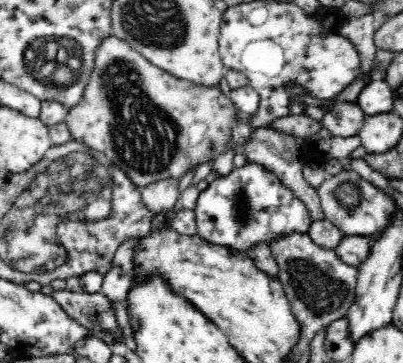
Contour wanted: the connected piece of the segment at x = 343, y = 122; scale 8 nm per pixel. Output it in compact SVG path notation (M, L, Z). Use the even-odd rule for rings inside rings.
M333 103L331 110L321 114L324 133L332 136L357 136L363 126L365 114L354 103Z

